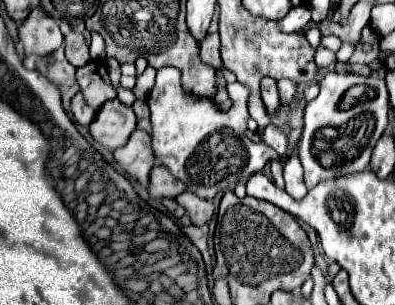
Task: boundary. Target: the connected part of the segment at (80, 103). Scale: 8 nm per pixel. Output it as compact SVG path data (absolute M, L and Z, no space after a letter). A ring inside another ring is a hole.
M78 93L74 99L72 99L72 115L74 119L80 123L80 125L90 125L94 115L96 115L96 109L90 107L86 101L84 101L84 95Z

